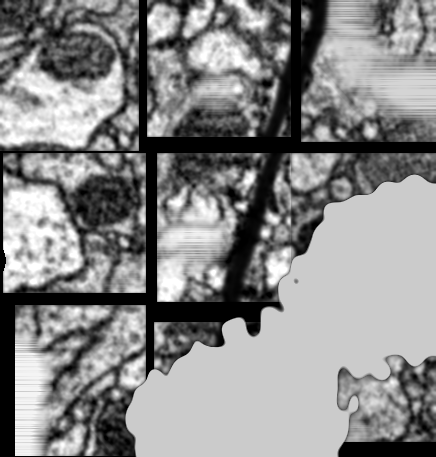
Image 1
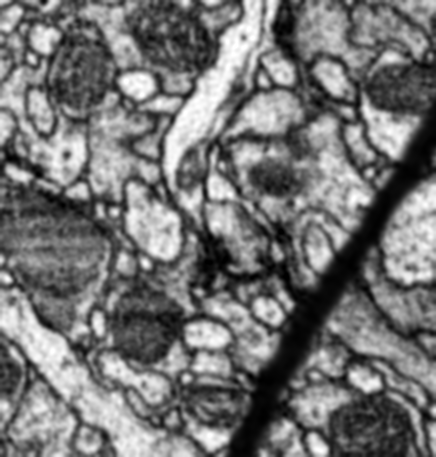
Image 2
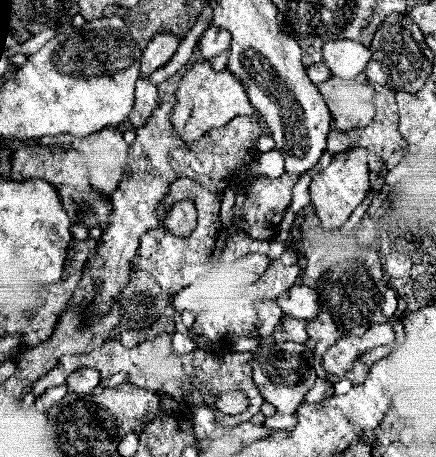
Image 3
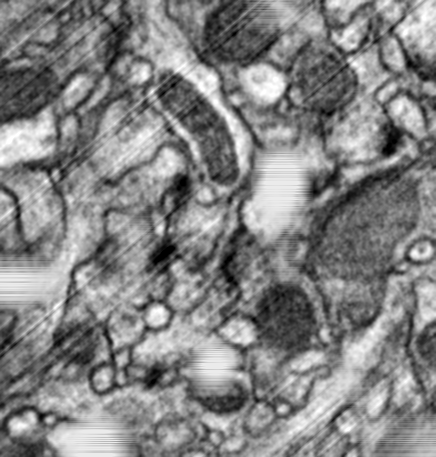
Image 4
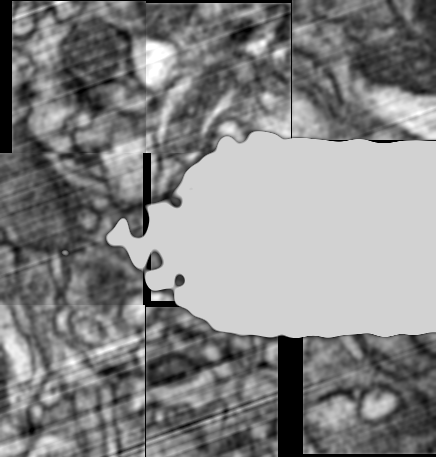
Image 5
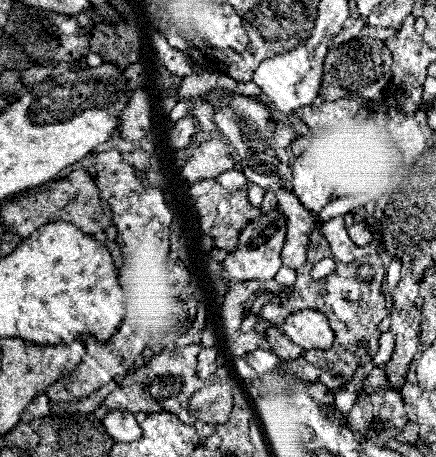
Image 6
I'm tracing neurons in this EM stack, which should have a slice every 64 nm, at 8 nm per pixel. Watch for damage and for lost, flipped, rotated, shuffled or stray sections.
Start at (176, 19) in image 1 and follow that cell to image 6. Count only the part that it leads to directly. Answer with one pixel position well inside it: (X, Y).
(136, 120)

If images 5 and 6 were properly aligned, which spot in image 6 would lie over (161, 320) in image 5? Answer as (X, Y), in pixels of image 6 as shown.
(276, 339)

